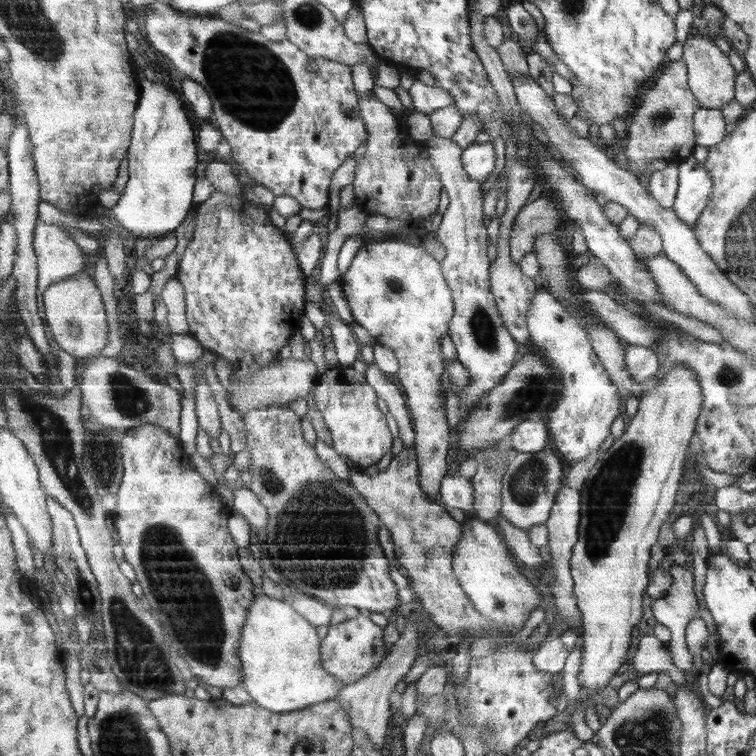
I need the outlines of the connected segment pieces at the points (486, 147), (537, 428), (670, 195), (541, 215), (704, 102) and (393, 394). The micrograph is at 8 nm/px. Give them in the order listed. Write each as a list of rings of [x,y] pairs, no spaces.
[[[493,141],[472,144],[462,154],[465,170],[468,175],[481,184],[489,180],[489,176],[497,168],[497,154],[495,154],[495,144]]]
[[[529,419],[517,424],[506,442],[517,453],[539,452],[550,449],[548,428],[543,421]]]
[[[670,162],[665,168],[650,174],[648,193],[663,209],[670,209],[676,193],[678,181],[677,162]]]
[[[544,194],[529,204],[525,204],[520,210],[509,232],[509,256],[512,262],[518,263],[523,255],[533,249],[533,241],[541,233],[552,233],[560,222],[558,211],[551,198]]]
[[[686,38],[682,46],[681,60],[686,66],[689,90],[701,107],[719,109],[733,101],[733,85],[736,72],[729,65],[727,55],[719,51],[713,42],[705,40],[705,38]]]
[[[374,362],[366,366],[363,375],[367,384],[376,390],[377,397],[384,400],[388,412],[394,417],[404,448],[413,449],[416,445],[416,430],[404,389],[395,378],[384,373]]]

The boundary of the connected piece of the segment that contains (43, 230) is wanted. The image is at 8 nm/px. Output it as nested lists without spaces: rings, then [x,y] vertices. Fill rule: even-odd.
[[[39,220],[35,227],[33,248],[38,256],[38,294],[43,294],[51,284],[65,281],[85,268],[85,256],[77,242],[56,225]]]

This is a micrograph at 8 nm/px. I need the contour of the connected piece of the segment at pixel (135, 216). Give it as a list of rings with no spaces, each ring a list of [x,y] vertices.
[[[142,79],[141,108],[137,110],[137,122],[134,124],[133,146],[129,150],[129,172],[131,180],[128,180],[126,189],[117,203],[108,210],[108,214],[114,217],[122,228],[137,237],[161,239],[169,233],[174,233],[187,219],[189,212],[195,208],[193,198],[195,196],[197,180],[197,147],[193,124],[189,115],[185,112],[183,102],[177,98],[171,86],[158,79],[156,82]]]

